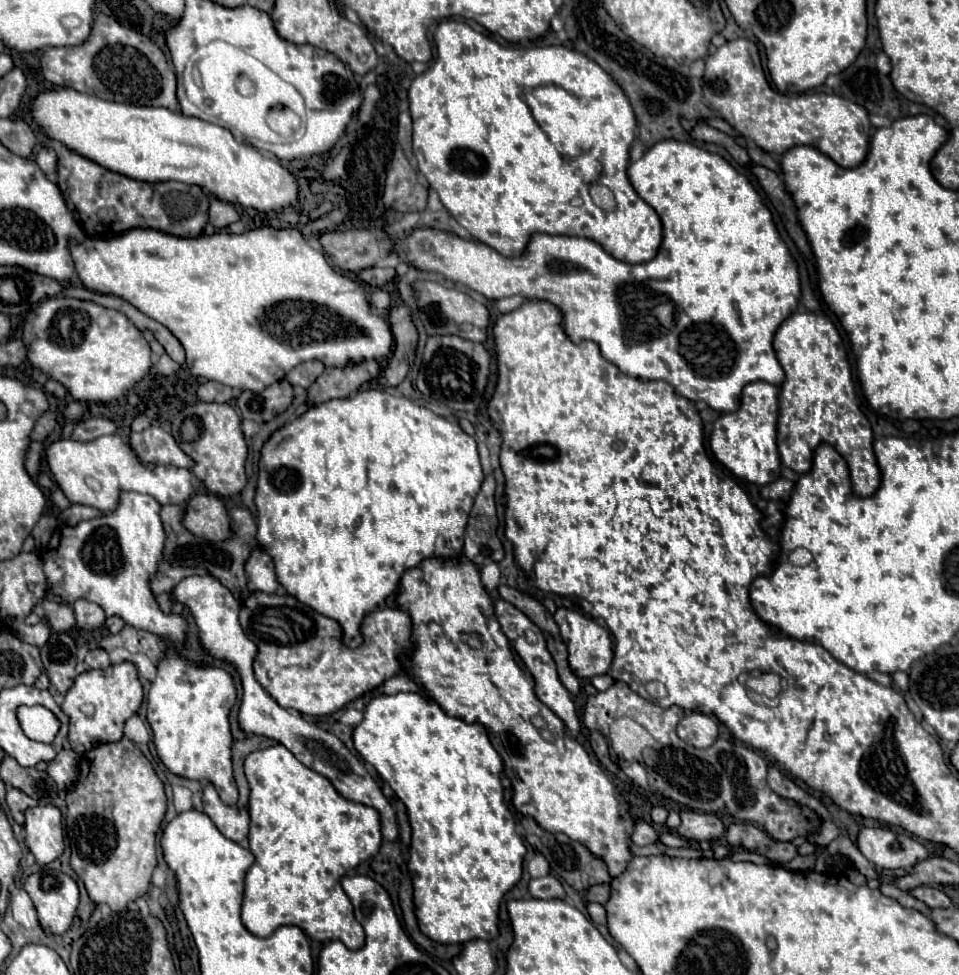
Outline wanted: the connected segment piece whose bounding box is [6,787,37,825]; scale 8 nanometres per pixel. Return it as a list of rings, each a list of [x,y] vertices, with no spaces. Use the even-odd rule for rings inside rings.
[[[13,787],[7,789],[6,801],[7,805],[9,805],[9,811],[11,811],[11,815],[13,815],[13,819],[15,819],[19,825],[25,823],[25,811],[27,811],[29,807],[37,807],[37,801],[35,801],[35,799],[31,799],[29,795],[25,795],[23,791],[13,789]]]

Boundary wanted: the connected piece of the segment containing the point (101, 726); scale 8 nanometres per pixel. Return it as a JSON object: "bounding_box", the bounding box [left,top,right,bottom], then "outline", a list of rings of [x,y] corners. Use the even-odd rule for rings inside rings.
{"bounding_box":[61,661,143,755],"outline":[[[129,661],[111,665],[105,671],[85,671],[81,673],[71,689],[65,695],[65,701],[61,705],[63,713],[69,715],[69,743],[77,755],[83,755],[91,747],[99,743],[111,743],[119,741],[123,737],[123,725],[133,713],[137,713],[139,705],[143,701],[143,685],[137,675],[137,667]],[[93,705],[95,713],[87,717],[81,707]]]}

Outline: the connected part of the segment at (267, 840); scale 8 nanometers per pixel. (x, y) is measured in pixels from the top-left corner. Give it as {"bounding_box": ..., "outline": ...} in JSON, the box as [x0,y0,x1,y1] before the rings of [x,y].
{"bounding_box":[241,745,379,949],"outline":[[[283,745],[249,753],[245,759],[245,775],[251,787],[249,847],[255,855],[255,865],[245,877],[245,899],[241,908],[243,925],[257,937],[269,937],[283,925],[295,925],[315,941],[339,939],[349,949],[359,949],[365,943],[365,933],[353,917],[353,905],[341,887],[341,877],[345,869],[357,867],[379,851],[379,813],[373,807],[341,797],[329,779],[305,767]]]}

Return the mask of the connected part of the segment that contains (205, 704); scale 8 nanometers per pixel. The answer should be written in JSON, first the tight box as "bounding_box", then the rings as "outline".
{"bounding_box":[147,653,237,805],"outline":[[[175,653],[159,663],[147,697],[147,721],[159,759],[173,775],[213,783],[225,805],[237,803],[229,731],[229,711],[235,705],[235,697],[237,691],[227,671],[195,667]]]}

